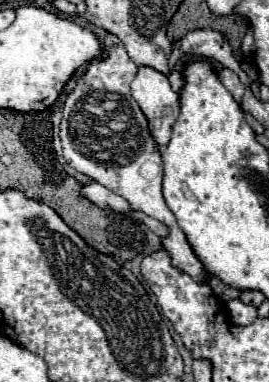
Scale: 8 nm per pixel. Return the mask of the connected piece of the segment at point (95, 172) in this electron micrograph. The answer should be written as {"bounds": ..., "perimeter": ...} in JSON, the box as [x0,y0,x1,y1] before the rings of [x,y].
{"bounds":[59,34,205,282],"perimeter":[[[107,34],[103,40],[103,58],[97,58],[89,64],[87,72],[79,78],[75,90],[63,104],[63,120],[59,132],[63,156],[75,170],[127,198],[133,210],[141,210],[147,216],[163,222],[169,232],[165,238],[161,238],[161,244],[169,252],[171,264],[187,272],[195,282],[201,282],[205,270],[161,194],[161,150],[149,132],[145,114],[131,96],[129,84],[133,82],[133,70],[137,70],[137,64],[129,58],[123,42],[117,36]]]}

